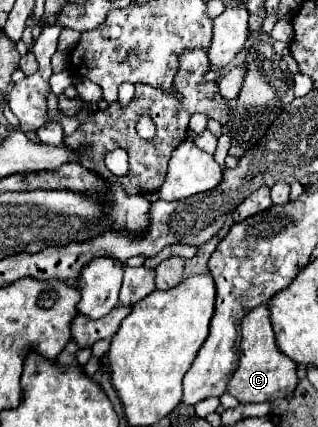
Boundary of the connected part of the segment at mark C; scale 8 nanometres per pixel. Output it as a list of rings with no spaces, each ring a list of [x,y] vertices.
[[[260,304],[252,312],[248,312],[240,324],[242,328],[242,342],[240,342],[240,364],[238,370],[232,374],[226,392],[232,394],[242,404],[256,404],[256,402],[270,402],[276,398],[284,398],[292,394],[298,378],[296,378],[296,362],[284,356],[274,340],[268,304]]]

